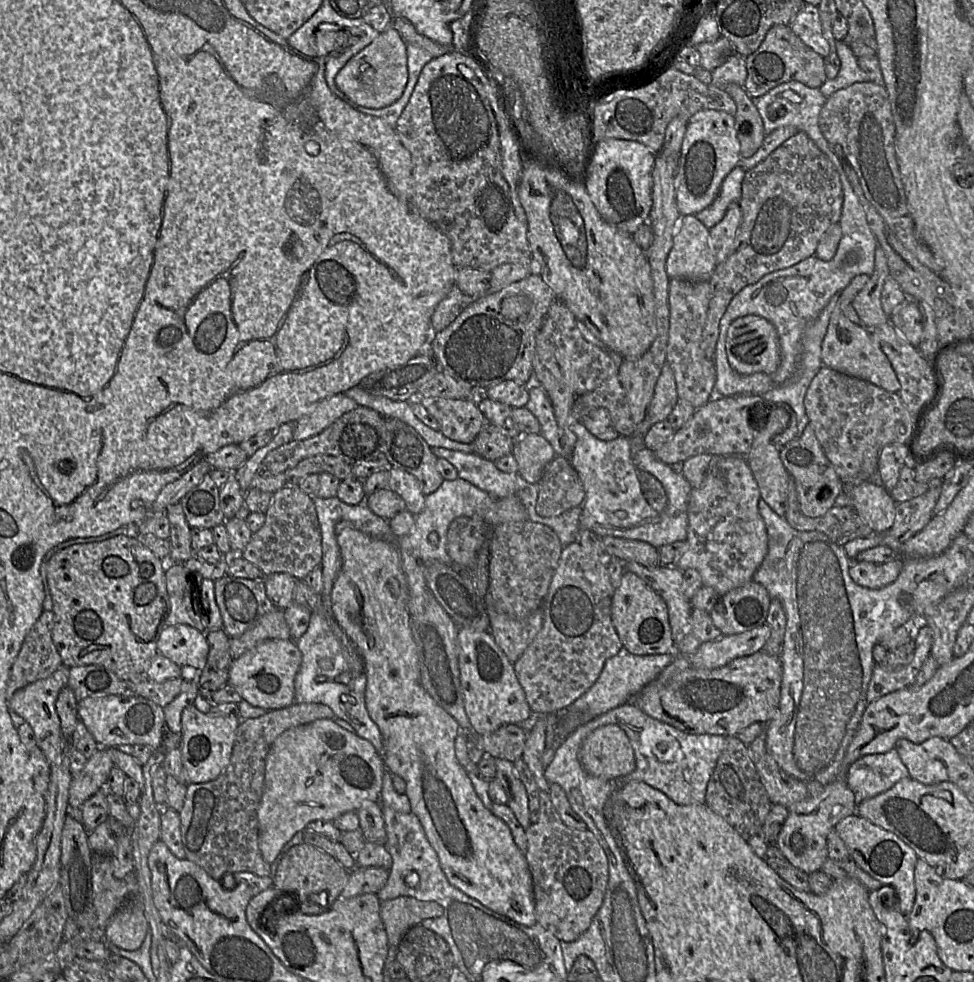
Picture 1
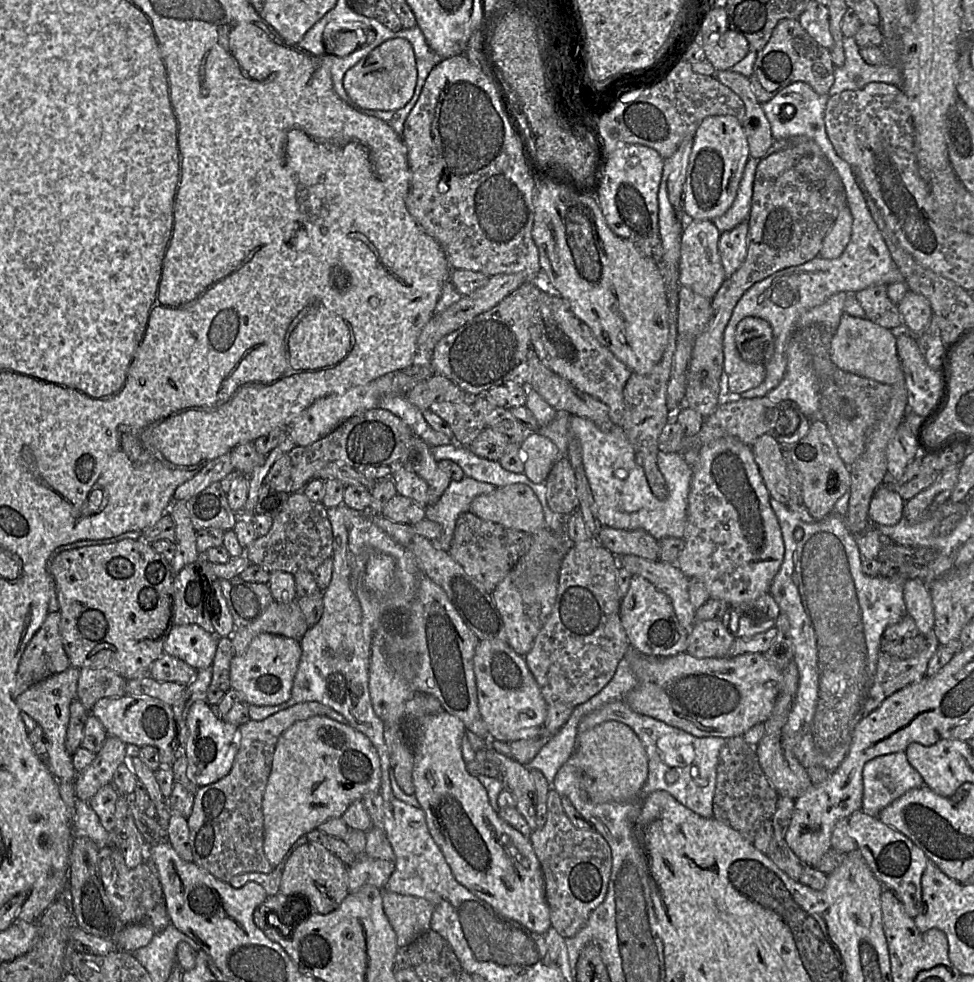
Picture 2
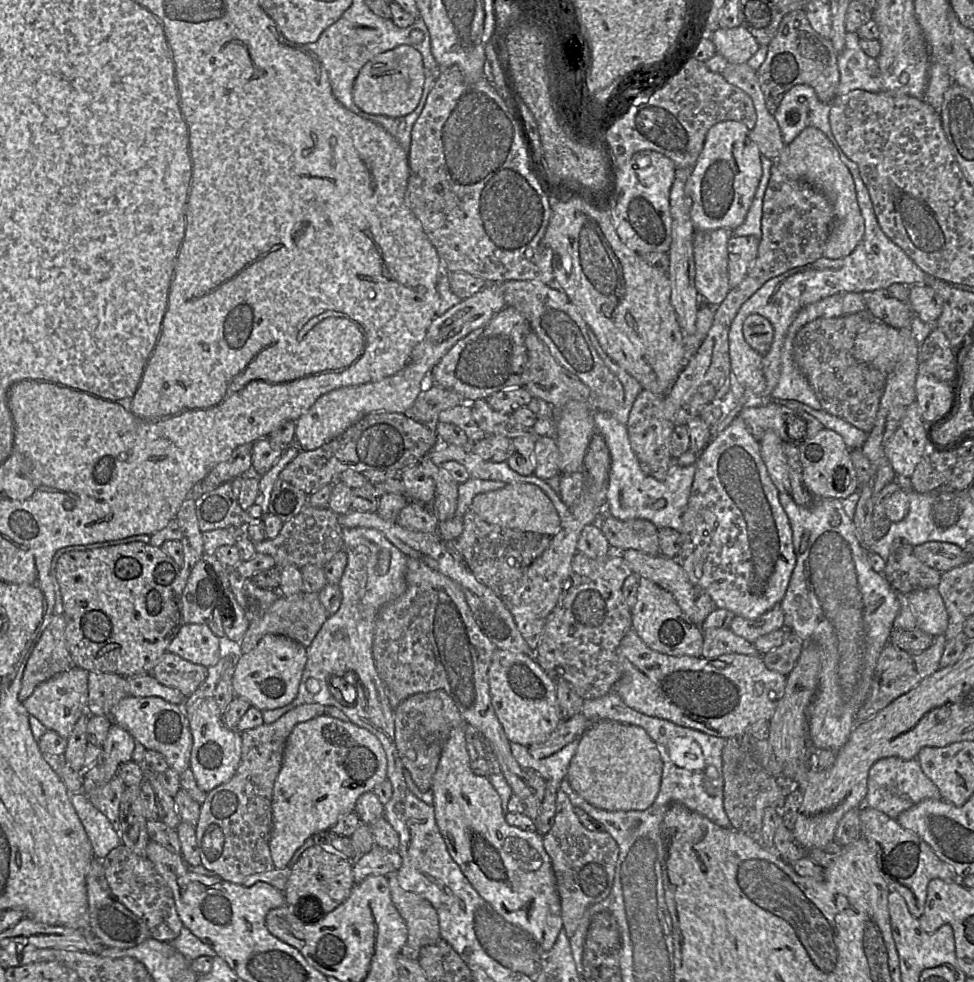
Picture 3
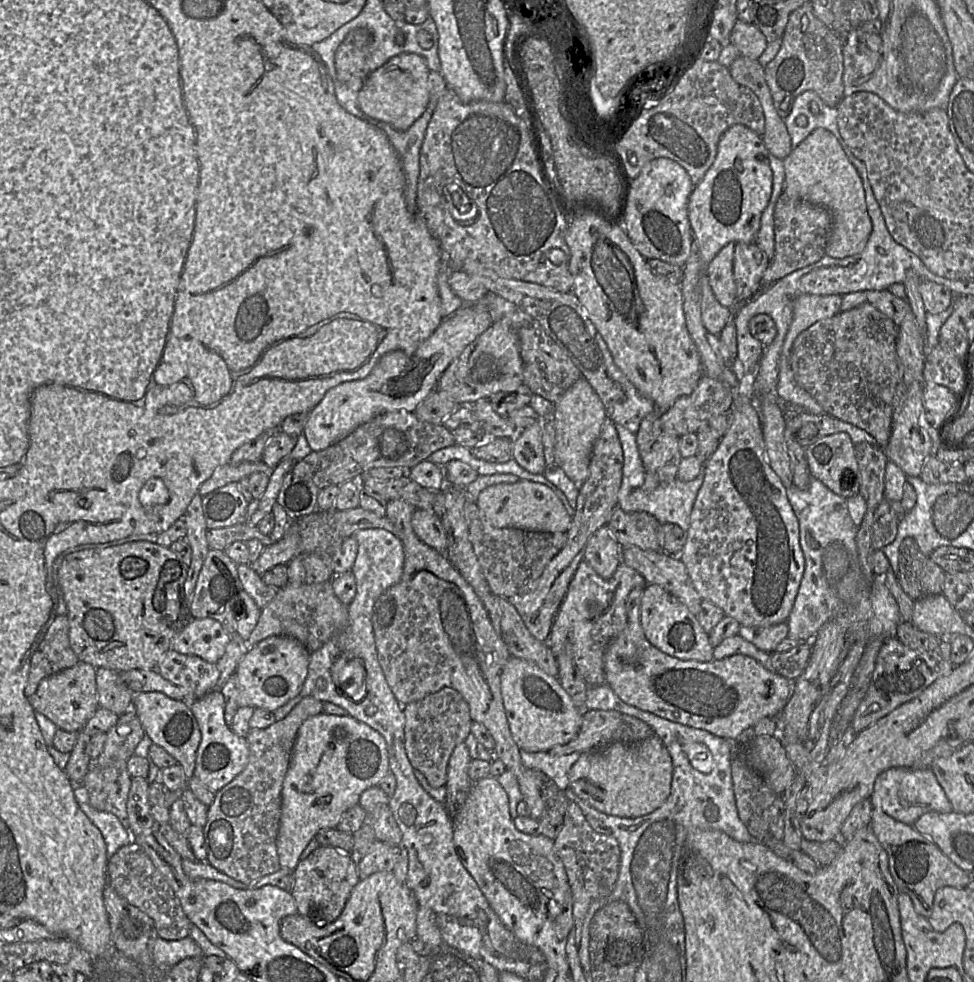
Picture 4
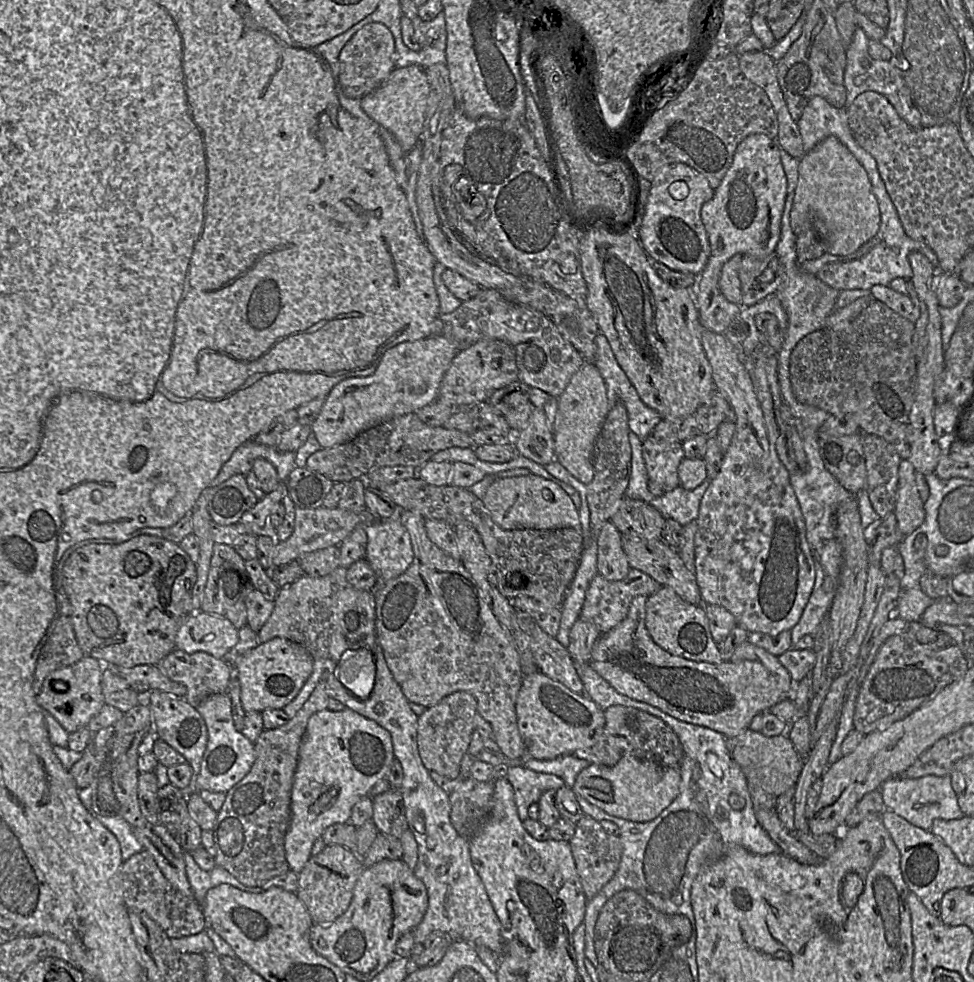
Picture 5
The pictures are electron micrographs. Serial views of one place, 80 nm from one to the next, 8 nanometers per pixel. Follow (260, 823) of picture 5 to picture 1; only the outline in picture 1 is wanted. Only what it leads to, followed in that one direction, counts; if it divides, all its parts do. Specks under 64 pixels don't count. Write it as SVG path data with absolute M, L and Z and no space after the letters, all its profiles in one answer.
M292 703L288 707L240 721L225 770L212 781L186 786L184 804L178 814L187 860L203 868L216 881L220 881L225 874L236 872L270 876L271 866L263 859L258 845L257 818L267 754L275 739L287 729L317 719L332 720L330 709L320 703Z

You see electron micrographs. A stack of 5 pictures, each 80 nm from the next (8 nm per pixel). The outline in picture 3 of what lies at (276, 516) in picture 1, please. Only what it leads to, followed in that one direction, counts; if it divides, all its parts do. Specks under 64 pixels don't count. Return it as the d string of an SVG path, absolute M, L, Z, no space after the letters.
M307 505L299 514L283 524L275 538L255 543L255 550L257 553L272 556L275 560L275 567L280 569L287 566L302 568L308 564L324 566L343 548L342 528L338 514L327 507L315 508Z

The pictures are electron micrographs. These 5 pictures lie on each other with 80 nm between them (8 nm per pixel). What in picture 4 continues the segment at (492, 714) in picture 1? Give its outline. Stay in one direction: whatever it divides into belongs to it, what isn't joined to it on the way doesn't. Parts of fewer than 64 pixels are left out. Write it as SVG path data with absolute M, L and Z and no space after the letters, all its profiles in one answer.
M511 656L501 672L501 694L512 738L520 750L527 752L548 752L552 747L570 742L578 734L584 708L577 707L563 689L557 677L550 676L535 664Z

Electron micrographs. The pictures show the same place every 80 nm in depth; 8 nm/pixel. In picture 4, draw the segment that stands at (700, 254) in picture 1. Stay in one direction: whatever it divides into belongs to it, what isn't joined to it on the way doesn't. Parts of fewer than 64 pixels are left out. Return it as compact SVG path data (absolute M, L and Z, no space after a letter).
M734 242L728 243L706 266L709 284L716 299L728 308L735 307L738 302L733 272L734 247Z

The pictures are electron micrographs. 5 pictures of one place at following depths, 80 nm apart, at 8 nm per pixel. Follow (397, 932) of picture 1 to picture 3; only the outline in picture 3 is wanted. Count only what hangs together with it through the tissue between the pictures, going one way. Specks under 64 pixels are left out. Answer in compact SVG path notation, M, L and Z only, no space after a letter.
M397 871L388 874L388 878L392 902L408 929L406 944L420 949L442 939L438 914L432 904L416 893L404 891L398 883Z

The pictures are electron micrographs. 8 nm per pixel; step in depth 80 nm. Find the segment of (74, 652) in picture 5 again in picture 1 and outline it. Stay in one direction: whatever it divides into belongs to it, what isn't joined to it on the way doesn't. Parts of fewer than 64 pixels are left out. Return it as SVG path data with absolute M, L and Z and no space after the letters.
M43 610L27 633L11 667L6 689L8 702L17 690L51 676L62 666L52 639L53 622L53 611Z

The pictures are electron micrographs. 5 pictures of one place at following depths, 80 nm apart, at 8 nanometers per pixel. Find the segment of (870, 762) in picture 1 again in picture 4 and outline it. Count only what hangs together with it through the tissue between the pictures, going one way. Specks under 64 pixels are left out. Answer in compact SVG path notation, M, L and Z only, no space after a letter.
M895 767L882 772L875 780L869 799L874 810L883 810L895 820L911 826L925 813L953 811L944 789L930 768Z

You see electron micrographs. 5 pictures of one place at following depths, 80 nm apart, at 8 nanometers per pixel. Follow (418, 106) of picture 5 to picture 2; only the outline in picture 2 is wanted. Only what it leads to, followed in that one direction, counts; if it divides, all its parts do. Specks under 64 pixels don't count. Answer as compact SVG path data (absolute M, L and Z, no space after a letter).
M404 38L383 42L350 68L343 78L343 87L356 106L380 111L403 108L412 99L416 83L416 56L413 47Z

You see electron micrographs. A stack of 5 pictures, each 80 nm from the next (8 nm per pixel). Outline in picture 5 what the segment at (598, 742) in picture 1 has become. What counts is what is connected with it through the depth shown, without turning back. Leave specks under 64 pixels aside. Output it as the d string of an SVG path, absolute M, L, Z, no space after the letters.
M632 756L621 758L614 766L590 763L576 777L572 790L576 796L611 816L634 822L648 822L658 817L680 793L679 769Z

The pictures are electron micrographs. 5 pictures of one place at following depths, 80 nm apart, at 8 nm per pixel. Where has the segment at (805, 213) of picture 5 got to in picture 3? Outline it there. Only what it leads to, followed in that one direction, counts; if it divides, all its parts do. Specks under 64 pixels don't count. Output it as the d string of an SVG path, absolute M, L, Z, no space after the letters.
M808 127L791 143L785 145L779 158L775 161L775 164L788 177L813 186L831 201L835 220L825 244L823 256L838 259L851 254L864 236L864 218L857 202L853 177L827 136L817 128Z

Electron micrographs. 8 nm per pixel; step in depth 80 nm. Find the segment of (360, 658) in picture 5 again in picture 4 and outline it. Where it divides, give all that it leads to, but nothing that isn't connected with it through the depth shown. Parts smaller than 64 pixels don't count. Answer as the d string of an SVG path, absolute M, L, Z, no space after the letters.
M360 659L347 660L342 667L337 668L337 674L334 670L332 678L340 691L352 700L360 701L365 696L365 668Z

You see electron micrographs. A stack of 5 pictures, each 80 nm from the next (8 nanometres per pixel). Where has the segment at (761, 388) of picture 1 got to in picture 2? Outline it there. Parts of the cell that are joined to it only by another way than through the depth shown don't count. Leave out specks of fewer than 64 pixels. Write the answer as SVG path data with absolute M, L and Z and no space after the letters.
M739 319L732 321L727 329L726 340L723 340L724 373L728 378L728 388L731 393L740 394L754 389L762 384L766 377L762 364L744 361L736 347L735 332Z

